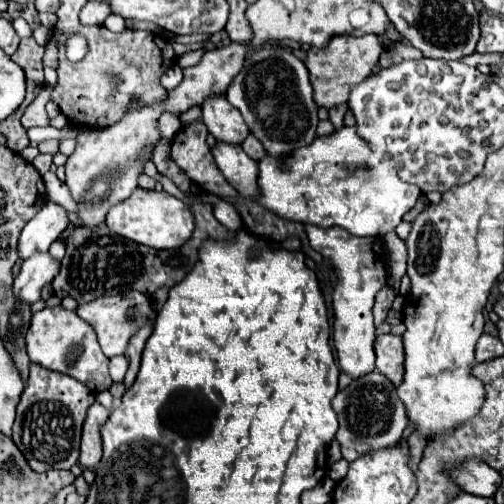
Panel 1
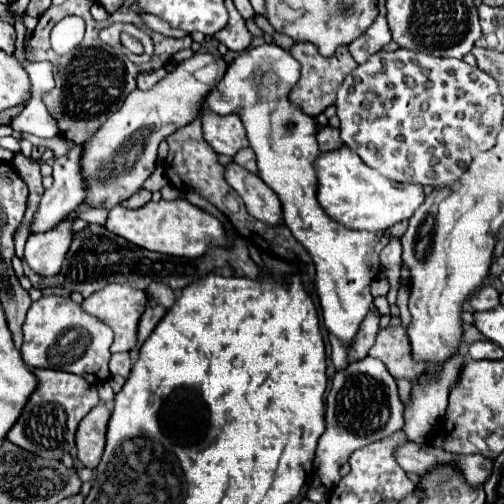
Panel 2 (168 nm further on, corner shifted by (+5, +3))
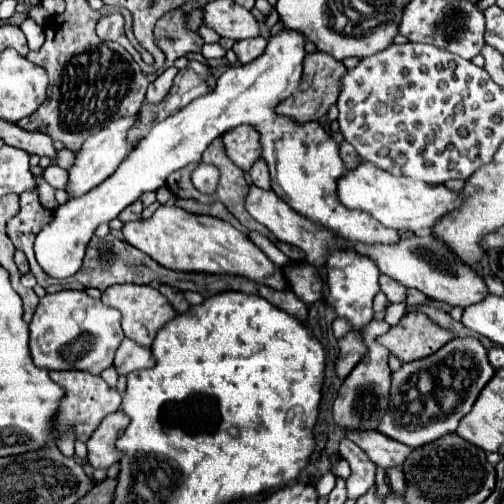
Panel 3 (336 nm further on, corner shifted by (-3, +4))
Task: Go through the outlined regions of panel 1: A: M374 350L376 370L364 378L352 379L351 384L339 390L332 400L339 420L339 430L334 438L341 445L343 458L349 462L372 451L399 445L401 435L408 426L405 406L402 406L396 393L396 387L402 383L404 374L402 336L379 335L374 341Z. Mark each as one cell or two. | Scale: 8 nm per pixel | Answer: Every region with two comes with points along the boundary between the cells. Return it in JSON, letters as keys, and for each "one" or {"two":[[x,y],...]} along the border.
{"A":{"two":[[375,370],[378,370],[395,388]]}}

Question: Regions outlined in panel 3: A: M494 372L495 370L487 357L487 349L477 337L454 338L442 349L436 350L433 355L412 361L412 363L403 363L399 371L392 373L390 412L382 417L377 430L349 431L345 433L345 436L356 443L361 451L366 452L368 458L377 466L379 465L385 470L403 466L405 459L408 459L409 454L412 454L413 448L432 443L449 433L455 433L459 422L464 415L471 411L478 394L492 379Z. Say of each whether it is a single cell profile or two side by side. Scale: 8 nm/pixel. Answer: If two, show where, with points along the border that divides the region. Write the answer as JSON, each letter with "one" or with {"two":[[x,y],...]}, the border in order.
{"A":{"two":[[376,430],[395,440],[413,447]]}}

